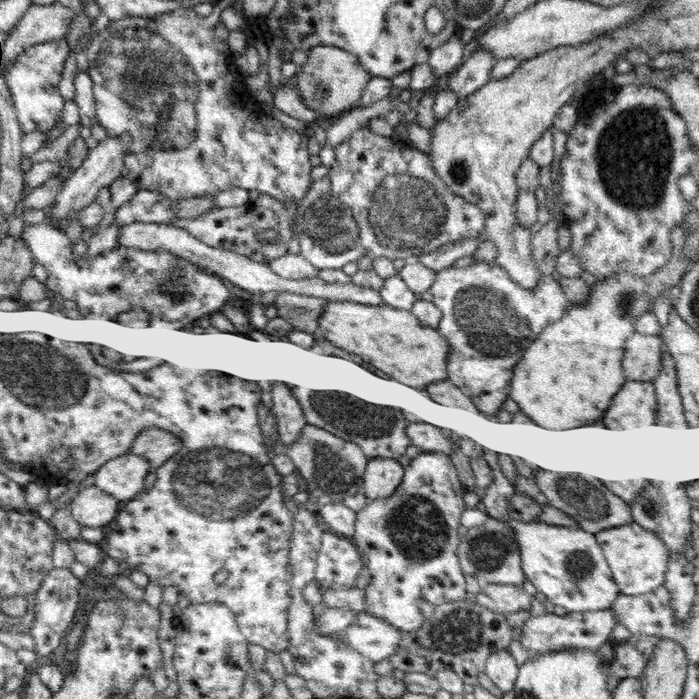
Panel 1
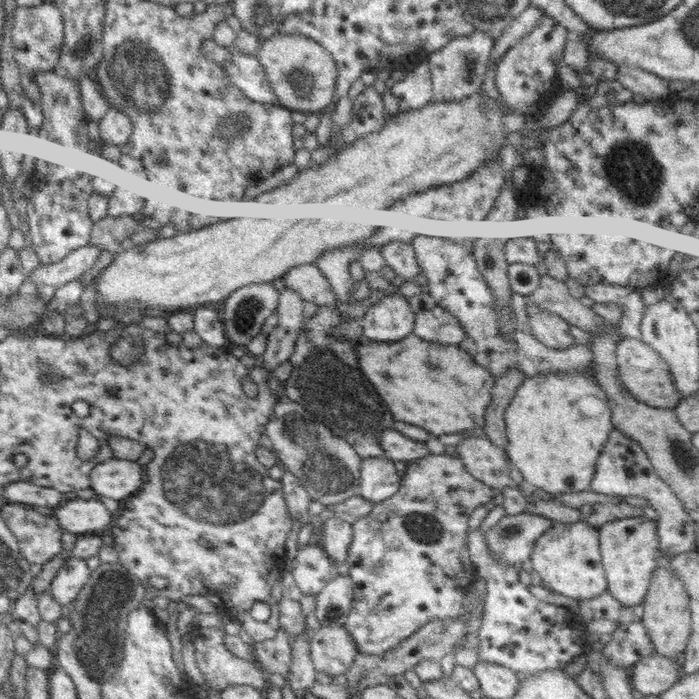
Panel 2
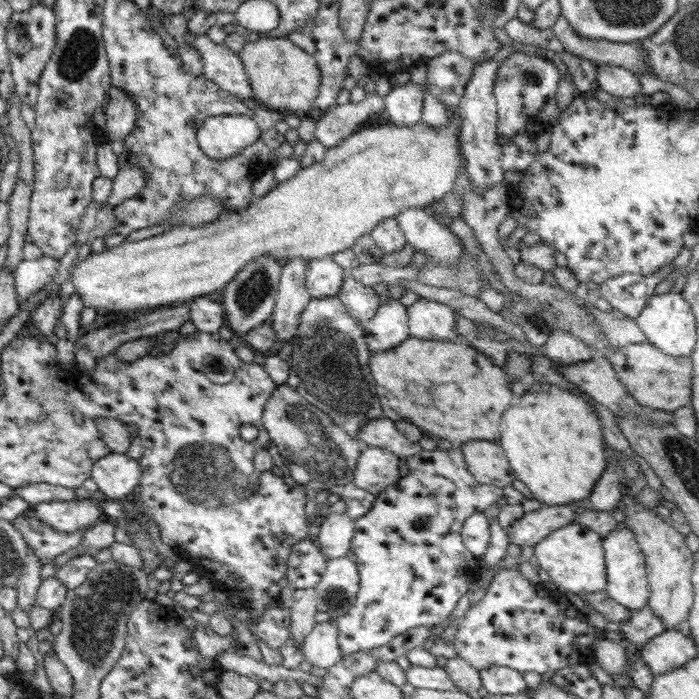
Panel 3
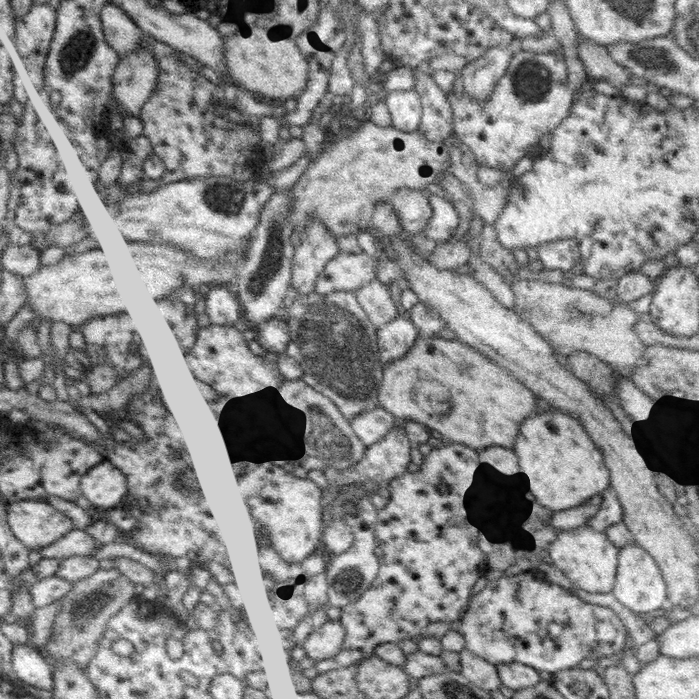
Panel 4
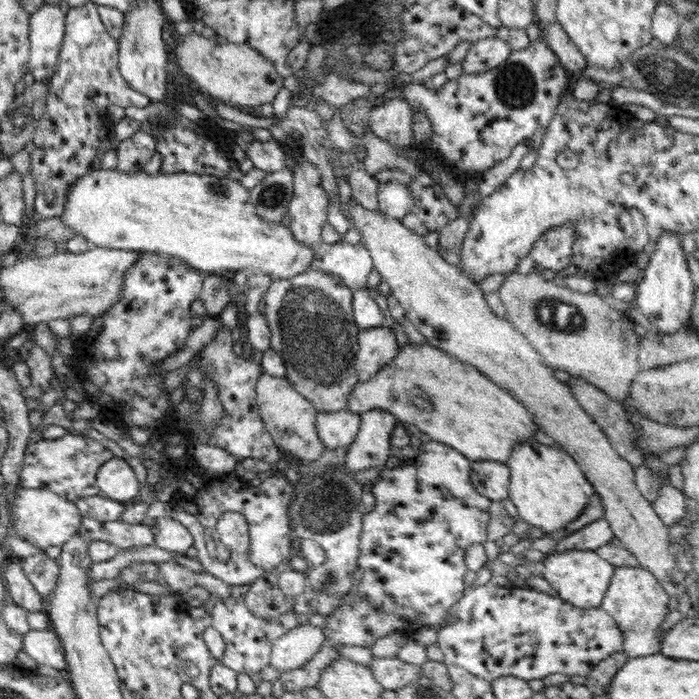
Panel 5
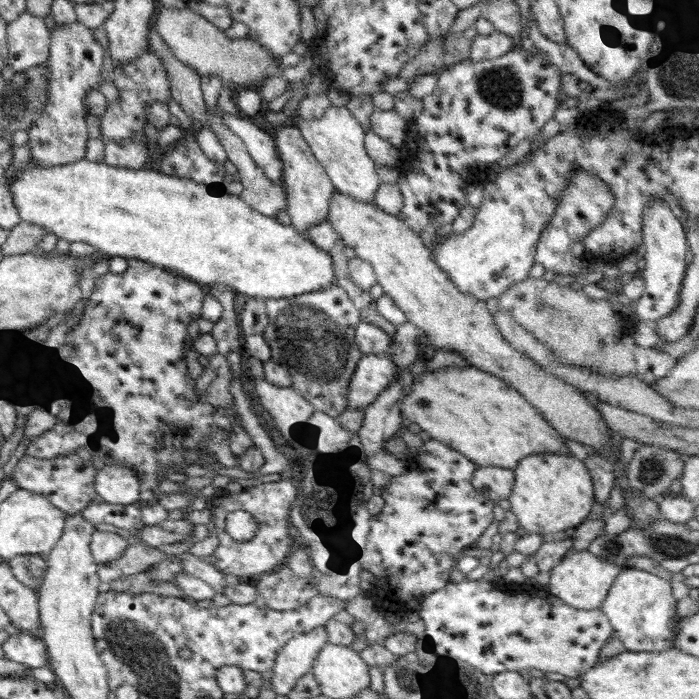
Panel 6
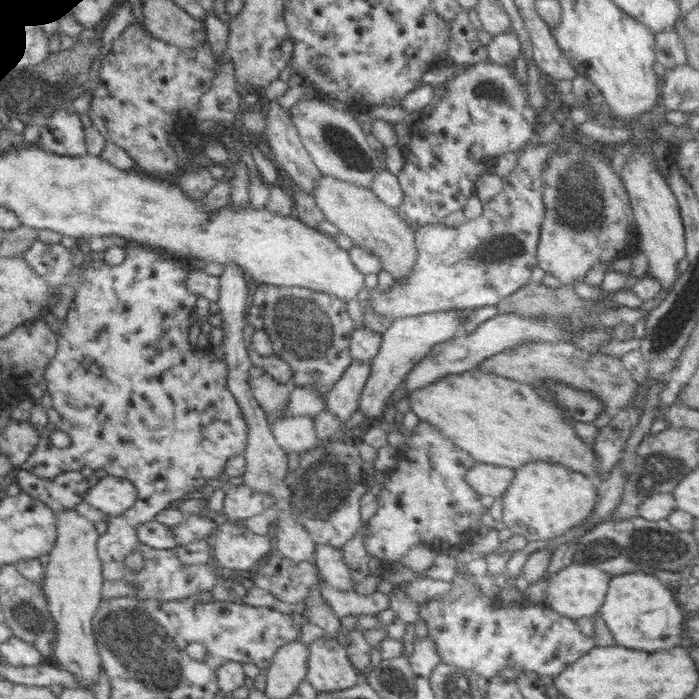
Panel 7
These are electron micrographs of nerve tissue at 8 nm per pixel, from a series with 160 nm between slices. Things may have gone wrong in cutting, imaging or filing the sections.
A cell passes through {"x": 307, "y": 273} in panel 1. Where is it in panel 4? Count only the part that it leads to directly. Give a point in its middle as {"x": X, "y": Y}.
{"x": 348, "y": 272}

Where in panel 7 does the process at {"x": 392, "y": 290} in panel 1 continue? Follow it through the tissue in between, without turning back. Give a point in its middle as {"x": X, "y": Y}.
{"x": 344, "y": 397}

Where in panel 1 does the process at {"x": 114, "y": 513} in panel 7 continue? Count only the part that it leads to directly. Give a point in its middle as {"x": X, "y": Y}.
{"x": 123, "y": 477}

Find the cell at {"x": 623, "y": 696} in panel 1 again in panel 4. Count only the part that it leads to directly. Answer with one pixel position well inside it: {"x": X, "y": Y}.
{"x": 697, "y": 636}

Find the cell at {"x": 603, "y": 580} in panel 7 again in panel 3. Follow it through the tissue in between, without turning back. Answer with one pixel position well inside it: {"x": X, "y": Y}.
{"x": 574, "y": 558}

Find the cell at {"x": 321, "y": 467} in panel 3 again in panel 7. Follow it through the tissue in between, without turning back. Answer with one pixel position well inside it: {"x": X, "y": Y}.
{"x": 275, "y": 399}

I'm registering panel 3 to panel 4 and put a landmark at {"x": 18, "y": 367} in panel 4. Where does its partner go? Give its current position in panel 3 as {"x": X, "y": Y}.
{"x": 30, "y": 362}

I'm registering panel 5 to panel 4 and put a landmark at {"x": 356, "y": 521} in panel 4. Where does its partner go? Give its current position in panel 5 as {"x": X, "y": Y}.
{"x": 334, "y": 528}

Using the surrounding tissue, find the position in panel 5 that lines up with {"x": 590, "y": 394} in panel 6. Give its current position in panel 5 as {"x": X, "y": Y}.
{"x": 584, "y": 402}

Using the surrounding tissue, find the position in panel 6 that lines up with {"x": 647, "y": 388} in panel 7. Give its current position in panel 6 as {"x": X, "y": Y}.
{"x": 645, "y": 385}

